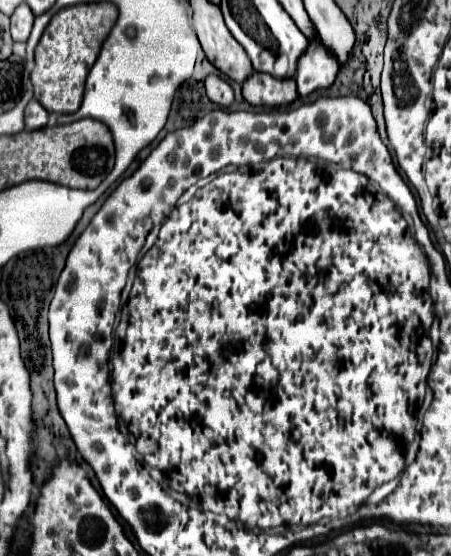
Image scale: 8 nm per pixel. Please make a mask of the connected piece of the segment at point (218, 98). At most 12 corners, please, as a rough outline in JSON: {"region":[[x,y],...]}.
{"region":[[217,74],[205,78],[207,96],[221,106],[233,102],[229,82]]}

